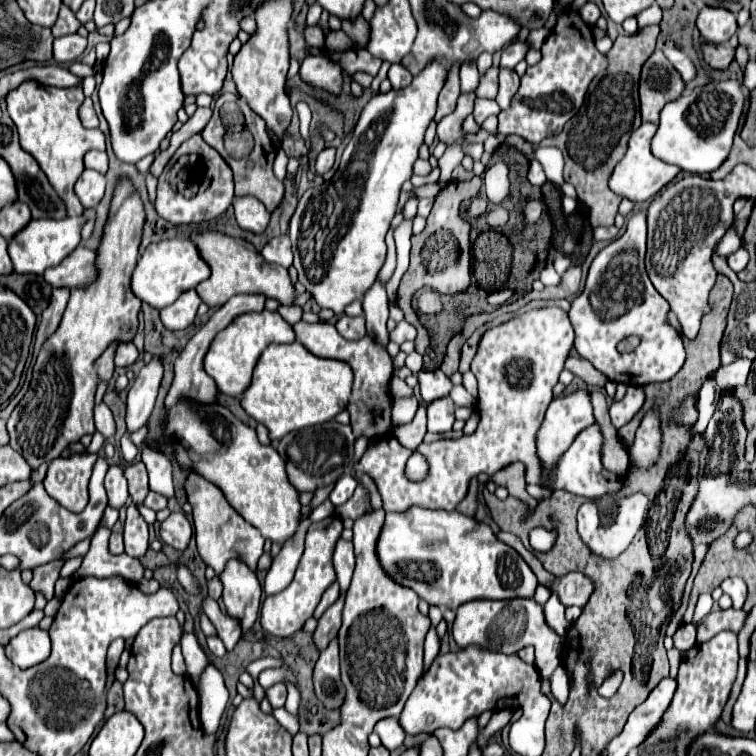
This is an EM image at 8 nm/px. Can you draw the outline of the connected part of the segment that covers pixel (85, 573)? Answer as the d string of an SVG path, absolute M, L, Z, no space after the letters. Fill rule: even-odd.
M100 527L94 537L90 551L86 553L82 567L76 571L76 577L124 577L128 581L138 583L142 579L142 565L134 557L112 555L108 551L108 537L110 531L106 527Z

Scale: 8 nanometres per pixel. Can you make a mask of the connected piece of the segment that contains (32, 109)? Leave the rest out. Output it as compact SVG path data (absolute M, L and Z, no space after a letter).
M34 79L20 83L16 89L12 89L6 95L8 113L18 129L22 149L28 151L38 161L38 165L46 173L48 181L56 189L56 193L66 201L70 217L80 215L84 211L84 207L80 205L80 201L76 199L76 193L74 193L74 183L80 177L80 173L84 171L84 163L82 163L84 153L90 149L104 151L104 147L106 147L104 135L100 129L86 129L80 123L78 107L82 101L84 101L84 95L82 95L80 87L56 89L56 93L54 93L54 89L40 87L40 83L36 83Z

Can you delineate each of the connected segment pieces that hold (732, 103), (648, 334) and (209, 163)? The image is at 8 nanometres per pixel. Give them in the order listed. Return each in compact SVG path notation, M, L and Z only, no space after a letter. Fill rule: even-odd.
M726 79L694 87L692 93L668 103L660 113L660 125L652 139L652 153L666 163L678 165L682 171L710 175L730 155L738 123L750 97L740 79Z
M640 211L640 213L630 215L626 233L620 239L612 241L608 247L604 247L598 253L598 257L592 261L592 267L590 267L588 279L586 279L586 287L572 301L572 309L568 313L574 333L576 333L574 349L578 351L578 355L588 359L596 369L600 369L604 375L608 375L610 381L624 383L624 385L648 385L648 383L656 383L656 381L668 381L682 369L684 359L686 359L680 331L668 323L668 311L670 311L668 301L654 291L654 285L650 283L650 279L646 275L644 253L646 253L646 211ZM630 335L640 337L640 345L636 347L636 351L632 351L628 355L618 353L616 345Z
M194 135L192 139L188 139L178 151L176 151L176 155L174 155L174 159L172 159L172 163L168 165L168 169L164 171L164 175L158 179L158 197L156 197L156 211L158 211L158 215L162 217L162 219L166 219L166 221L170 221L172 225L188 225L188 223L202 223L202 221L212 221L212 219L216 219L216 217L220 217L230 205L232 205L232 201L234 201L234 179L232 179L232 169L228 167L228 163L220 157L220 153L218 151L214 151L210 145L206 145L204 143L204 139L200 137L200 135ZM188 153L196 153L196 157L204 163L204 169L206 171L210 171L210 175L208 175L208 185L202 189L202 191L198 191L196 195L190 195L190 197L186 197L186 195L182 195L182 193L178 193L176 189L172 189L170 187L170 183L168 183L168 179L166 179L166 175L168 175L168 171L170 171L170 167L178 161L178 157L182 157L182 155L188 155Z

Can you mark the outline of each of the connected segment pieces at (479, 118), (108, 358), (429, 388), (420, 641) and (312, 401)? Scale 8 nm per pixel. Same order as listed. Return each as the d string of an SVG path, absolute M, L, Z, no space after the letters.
M476 99L472 115L474 115L478 125L482 125L488 115L498 115L498 113L500 113L500 107L498 107L496 101L492 101L492 99Z
M114 341L110 343L110 347L100 355L100 359L96 361L96 375L98 375L98 381L108 381L114 373L114 353L116 353L116 347L118 347L120 341Z
M420 371L418 373L418 383L420 383L420 395L426 403L446 397L452 391L452 381L444 375L444 371Z
M384 511L366 513L354 523L356 569L346 593L340 641L340 675L346 697L340 707L340 723L354 723L366 733L374 731L374 723L384 717L400 717L400 709L414 691L424 673L424 635L430 617L418 609L418 595L396 583L382 567L376 543L384 525Z
M298 341L290 345L270 345L258 359L252 385L242 395L242 407L250 417L254 417L258 423L268 427L270 439L282 439L290 431L332 421L340 411L344 411L348 407L350 393L352 393L352 377L354 377L352 367L348 363L338 359L316 357Z

